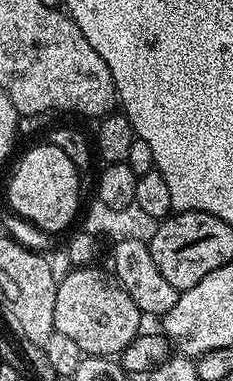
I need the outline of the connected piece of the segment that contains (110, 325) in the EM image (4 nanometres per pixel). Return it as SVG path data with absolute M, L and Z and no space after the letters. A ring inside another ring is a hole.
M89 265L70 271L57 282L53 317L55 332L70 337L87 356L114 357L118 352L125 352L142 327L142 314L137 304L107 270L104 272L96 265Z

